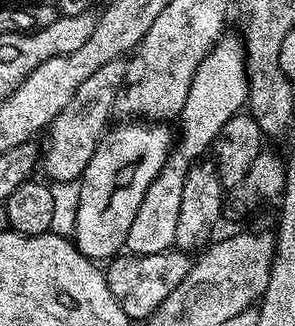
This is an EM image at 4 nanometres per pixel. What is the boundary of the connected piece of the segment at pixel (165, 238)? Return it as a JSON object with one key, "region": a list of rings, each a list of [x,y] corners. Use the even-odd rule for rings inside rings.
{"region":[[[227,34],[213,45],[199,64],[192,79],[183,110],[179,117],[179,142],[172,147],[163,170],[159,172],[143,196],[142,205],[131,222],[125,243],[126,251],[134,256],[146,256],[170,251],[175,246],[179,224],[180,199],[190,166],[210,151],[219,130],[231,117],[238,115],[248,101],[248,80],[245,72],[245,45],[236,35]],[[234,36],[234,37],[233,37]]]}

